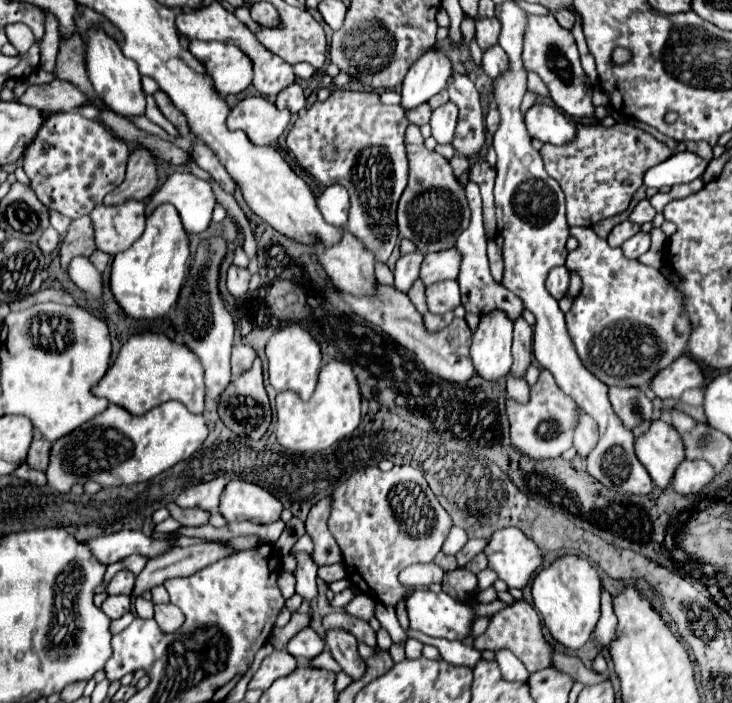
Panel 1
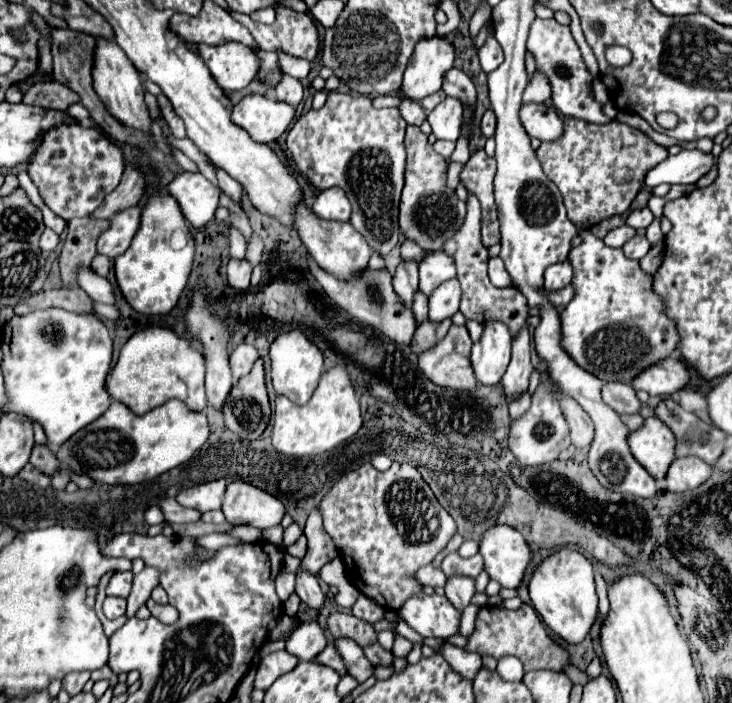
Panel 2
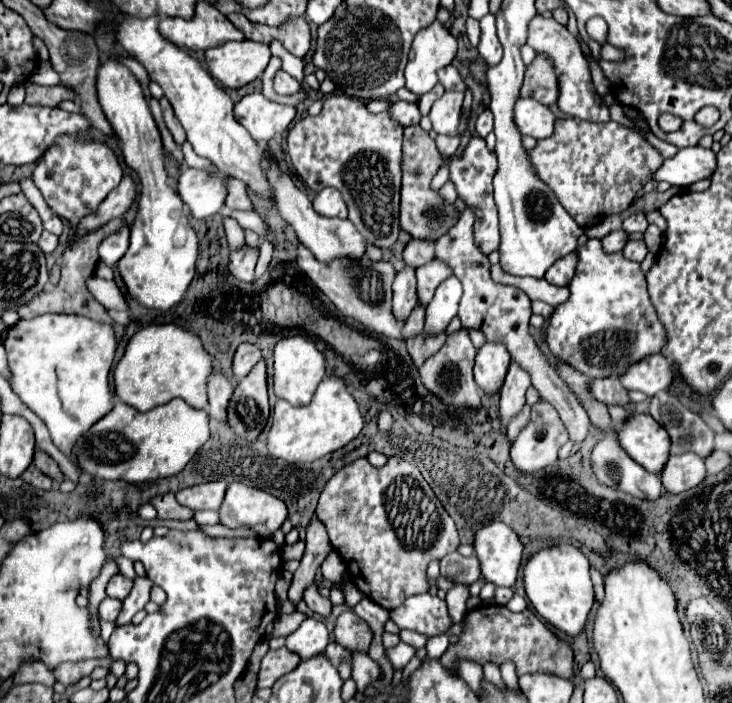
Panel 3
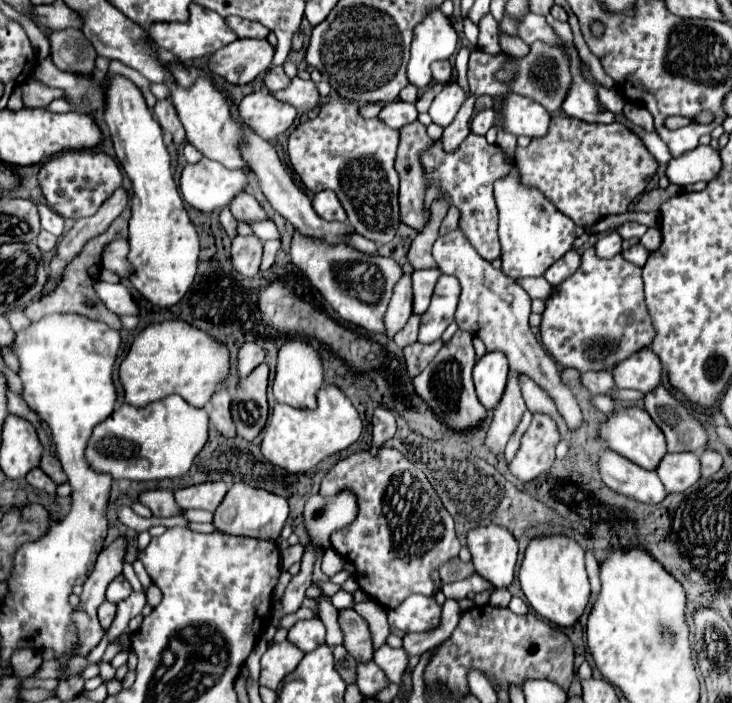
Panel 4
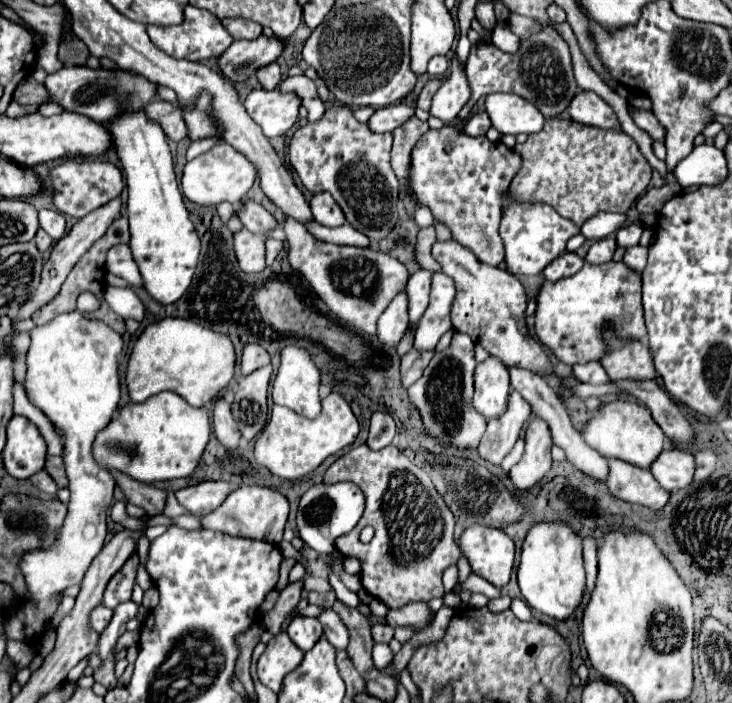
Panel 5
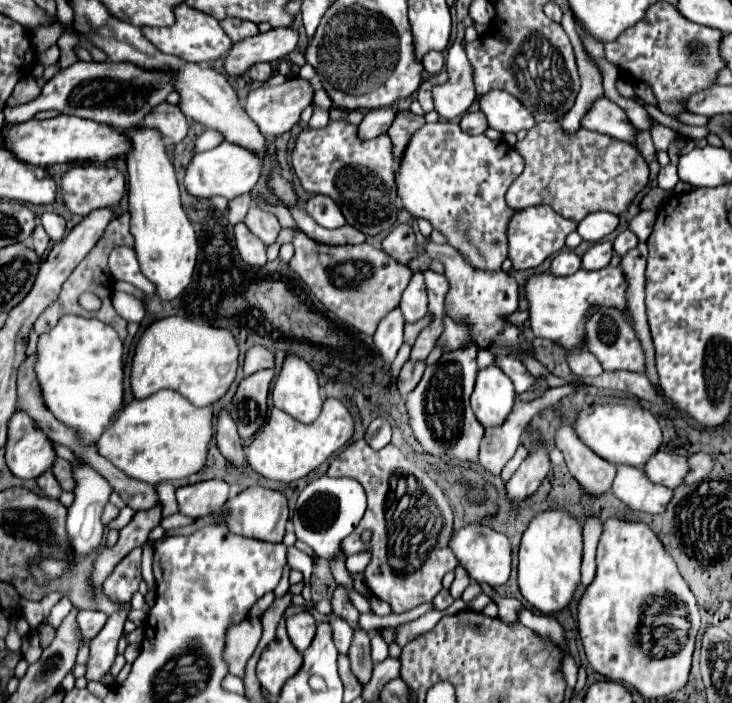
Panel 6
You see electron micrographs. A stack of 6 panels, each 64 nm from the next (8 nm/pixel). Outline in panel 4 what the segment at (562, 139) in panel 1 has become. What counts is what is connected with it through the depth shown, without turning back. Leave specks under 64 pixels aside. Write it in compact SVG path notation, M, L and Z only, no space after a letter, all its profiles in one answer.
M508 94L500 104L498 104L502 118L504 118L504 128L516 136L524 134L530 138L538 138L548 134L550 126L550 114L540 108L534 100L528 100L526 96L520 94Z

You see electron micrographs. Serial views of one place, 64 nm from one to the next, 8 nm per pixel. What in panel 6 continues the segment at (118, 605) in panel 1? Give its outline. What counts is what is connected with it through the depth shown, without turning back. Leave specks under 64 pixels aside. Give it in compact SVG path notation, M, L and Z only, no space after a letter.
M82 610L78 614L78 626L82 630L84 636L88 638L94 638L106 624L108 616L104 612L96 612L96 610Z

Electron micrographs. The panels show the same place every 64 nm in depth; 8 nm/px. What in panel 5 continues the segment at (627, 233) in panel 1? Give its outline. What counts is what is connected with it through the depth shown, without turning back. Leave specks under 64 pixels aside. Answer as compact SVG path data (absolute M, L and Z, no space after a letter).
M602 238L602 240L596 240L586 256L586 260L590 264L606 264L612 260L614 252L616 252L616 238Z

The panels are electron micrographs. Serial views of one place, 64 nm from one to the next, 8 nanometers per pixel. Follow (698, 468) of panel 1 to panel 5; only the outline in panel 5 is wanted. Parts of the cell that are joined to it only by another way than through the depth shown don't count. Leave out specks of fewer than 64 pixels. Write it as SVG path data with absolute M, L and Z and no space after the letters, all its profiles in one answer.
M676 448L664 450L658 456L658 460L650 466L650 470L664 490L672 492L672 490L686 488L692 482L694 470L696 470L694 454L686 450L676 450Z

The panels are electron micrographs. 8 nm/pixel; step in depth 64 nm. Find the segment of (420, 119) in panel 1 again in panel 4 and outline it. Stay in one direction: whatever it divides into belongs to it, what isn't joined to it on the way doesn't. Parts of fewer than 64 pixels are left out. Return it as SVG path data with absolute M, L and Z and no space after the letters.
M394 100L392 104L384 104L380 118L390 126L390 128L402 128L410 122L414 122L418 118L418 110L414 104L402 102L402 100Z

